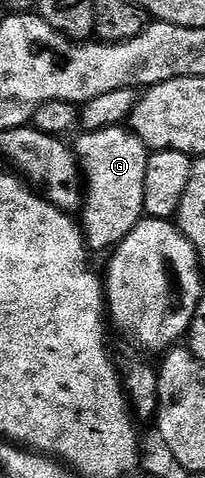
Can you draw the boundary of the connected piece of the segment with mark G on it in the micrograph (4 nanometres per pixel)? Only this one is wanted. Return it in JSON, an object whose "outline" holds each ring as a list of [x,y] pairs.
{"outline":[[[120,125],[93,133],[81,132],[79,136],[74,148],[86,182],[82,206],[84,240],[89,250],[111,250],[145,216],[144,188],[150,150],[136,138],[131,128]]]}

